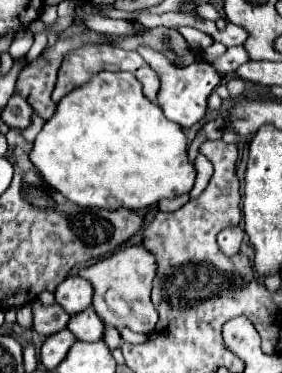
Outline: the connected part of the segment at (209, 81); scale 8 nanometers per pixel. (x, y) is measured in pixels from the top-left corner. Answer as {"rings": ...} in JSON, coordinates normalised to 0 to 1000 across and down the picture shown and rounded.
{"rings":[[[493,121],[486,142],[557,190],[557,201],[571,206],[571,244],[564,244],[564,282],[585,303],[592,319],[606,319],[613,330],[628,330],[635,340],[684,340],[691,330],[720,324],[734,308],[734,265],[748,255],[748,244],[784,223],[777,196],[762,196],[762,185],[727,169],[727,164],[699,164],[670,180],[621,180],[585,147],[557,142],[550,131],[521,126],[521,121]]]}

